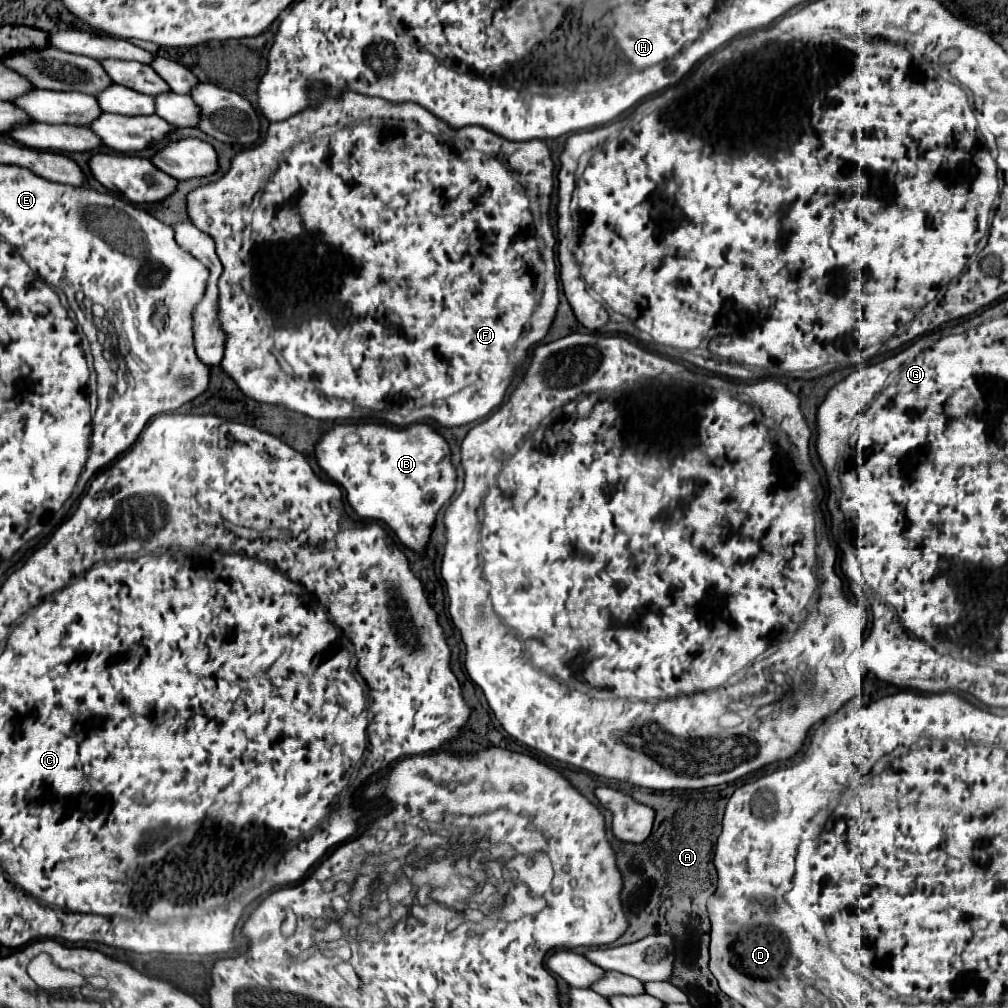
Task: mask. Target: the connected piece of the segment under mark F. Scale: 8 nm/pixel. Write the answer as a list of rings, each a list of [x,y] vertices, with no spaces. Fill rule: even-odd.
[[[318,82],[316,86],[318,86],[316,94],[320,100],[316,106],[308,106],[306,112],[300,112],[298,116],[290,116],[286,122],[270,124],[262,144],[236,152],[234,158],[230,160],[228,172],[222,178],[218,178],[216,182],[210,182],[206,186],[198,186],[186,196],[186,212],[192,220],[192,224],[216,240],[216,254],[224,266],[224,272],[218,280],[218,314],[216,314],[220,330],[226,334],[224,358],[220,362],[220,368],[238,384],[238,388],[248,398],[252,398],[256,402],[272,404],[272,406],[282,406],[286,410],[294,410],[294,412],[300,412],[300,414],[316,420],[361,421],[374,418],[374,420],[400,425],[400,427],[420,422],[420,420],[434,420],[444,428],[464,426],[474,420],[482,420],[484,416],[488,416],[494,408],[498,408],[502,404],[516,368],[520,368],[524,364],[528,348],[532,344],[540,342],[548,334],[548,326],[552,324],[556,310],[558,310],[559,281],[555,248],[557,239],[549,225],[548,230],[535,230],[534,216],[530,212],[528,188],[524,186],[524,182],[528,182],[532,188],[536,188],[536,198],[541,210],[549,208],[550,194],[554,190],[554,178],[552,178],[554,162],[550,158],[550,150],[544,140],[510,142],[480,126],[466,126],[460,130],[450,128],[446,122],[442,122],[440,118],[434,118],[428,110],[424,110],[422,106],[412,104],[412,102],[392,104],[382,98],[368,98],[358,92],[346,92],[340,98],[332,98],[324,90],[320,92],[320,86],[324,86],[324,84]],[[326,124],[338,124],[338,126],[346,126],[346,128],[338,128],[330,136],[313,138]],[[286,150],[290,150],[290,152],[282,160],[282,155]],[[394,162],[400,162],[400,170],[394,168]],[[258,194],[262,195],[258,206],[250,208],[254,196]],[[290,272],[306,272],[306,274],[294,276],[294,280],[292,280],[294,282],[294,308],[292,310],[300,310],[302,316],[300,316],[300,324],[282,326],[282,324],[286,324],[286,320],[290,320]],[[258,312],[262,312],[262,316],[266,316],[266,320],[270,320],[272,336],[270,336],[270,330],[266,328],[266,324],[262,324],[262,322],[258,324]],[[272,340],[274,340],[274,350],[278,350],[282,354],[284,362],[280,362],[279,358],[270,354]]]

